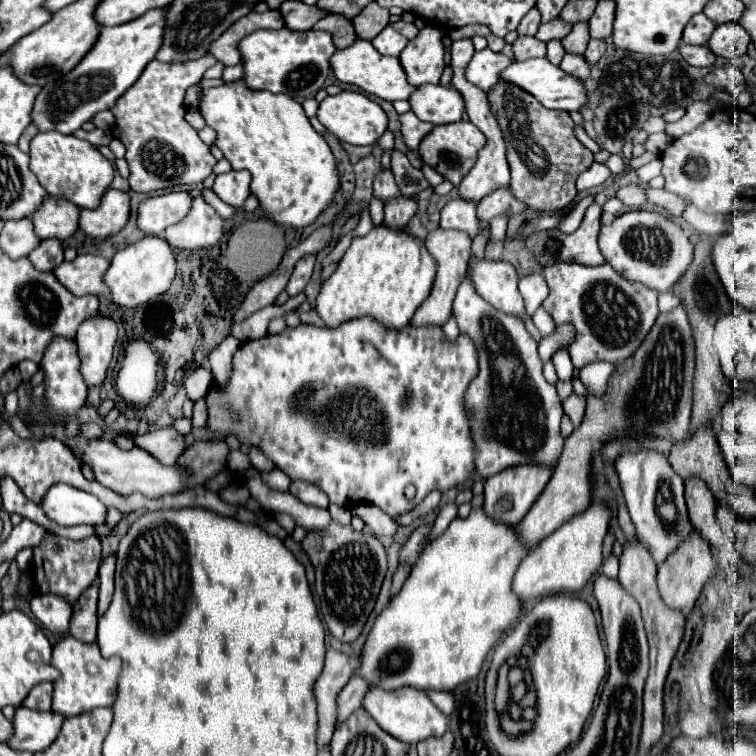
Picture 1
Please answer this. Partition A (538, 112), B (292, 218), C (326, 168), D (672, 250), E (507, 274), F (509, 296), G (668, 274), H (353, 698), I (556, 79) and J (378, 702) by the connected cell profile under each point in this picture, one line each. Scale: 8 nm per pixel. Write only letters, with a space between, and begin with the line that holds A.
A
B C
D G
E F
H
I
J

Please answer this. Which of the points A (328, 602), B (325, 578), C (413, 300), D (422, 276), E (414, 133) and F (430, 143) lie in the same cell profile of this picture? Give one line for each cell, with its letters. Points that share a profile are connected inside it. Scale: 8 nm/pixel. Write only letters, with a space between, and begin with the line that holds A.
A B
C D
E
F

